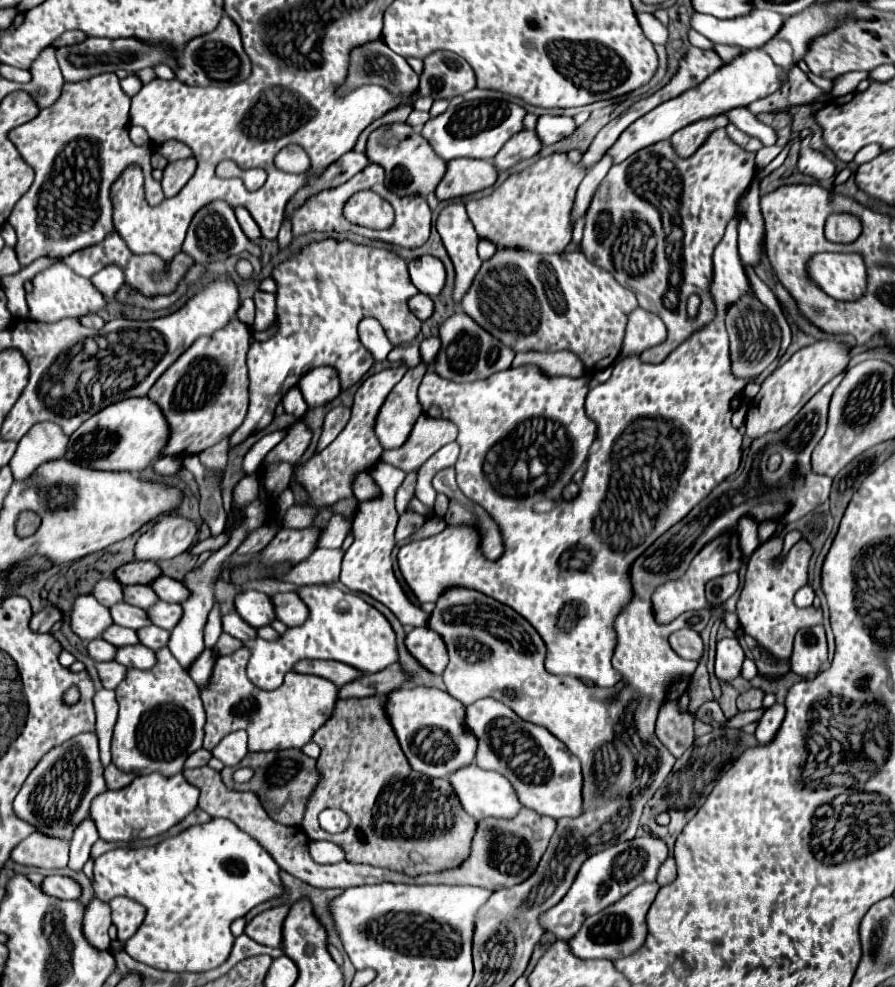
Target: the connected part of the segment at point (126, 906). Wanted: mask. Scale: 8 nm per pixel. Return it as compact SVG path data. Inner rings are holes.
M116 897L110 901L112 907L112 921L118 927L118 939L126 941L130 939L142 925L144 917L146 917L146 909L126 897Z

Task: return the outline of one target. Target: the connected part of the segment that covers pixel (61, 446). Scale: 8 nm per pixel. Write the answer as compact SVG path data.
M36 423L20 441L14 457L10 459L10 469L16 481L24 481L34 475L34 471L54 459L64 459L68 447L68 437L60 431L56 423Z

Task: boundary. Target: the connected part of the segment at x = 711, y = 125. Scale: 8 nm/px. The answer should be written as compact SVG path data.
M724 115L716 119L702 119L702 121L692 123L690 127L676 131L676 135L670 137L670 143L678 157L690 157L696 151L696 147L702 147L708 135L712 135L716 129L726 127L726 125L728 125L728 117Z

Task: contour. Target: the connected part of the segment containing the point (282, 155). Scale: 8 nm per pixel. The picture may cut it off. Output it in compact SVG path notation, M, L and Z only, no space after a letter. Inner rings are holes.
M286 145L276 153L274 165L284 173L304 173L310 167L310 159L300 145Z

